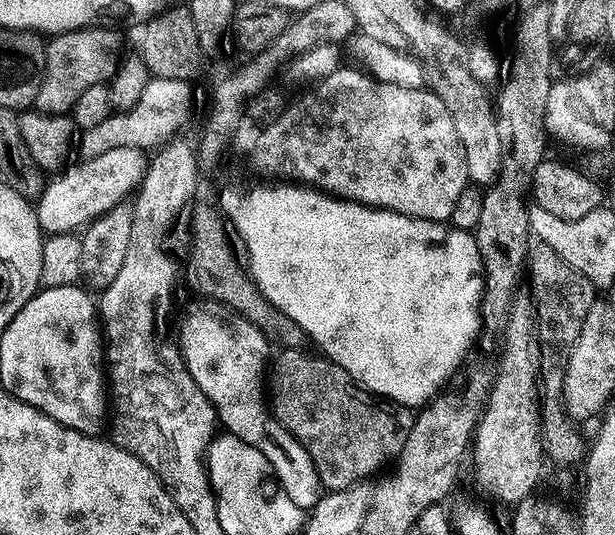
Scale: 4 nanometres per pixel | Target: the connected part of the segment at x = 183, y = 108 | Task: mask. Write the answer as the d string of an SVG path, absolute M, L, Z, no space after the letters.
M153 78L148 87L144 87L144 95L140 95L136 107L132 107L127 113L111 112L104 123L96 123L96 127L81 134L81 156L87 158L104 155L104 151L112 151L116 147L136 147L150 151L177 138L178 132L190 121L190 108L194 105L194 93L190 88L192 85L188 81Z

